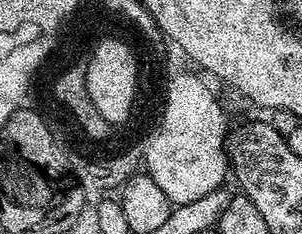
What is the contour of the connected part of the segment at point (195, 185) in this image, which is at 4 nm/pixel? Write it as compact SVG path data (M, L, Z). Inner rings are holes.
M194 74L177 76L173 81L170 79L163 95L165 108L162 120L148 144L144 145L143 168L152 180L159 182L159 190L167 194L170 205L176 206L195 202L197 198L203 198L203 194L211 194L226 183L225 175L228 177L231 172L231 161L225 155L227 123L225 124L225 112L217 101L218 93L203 86Z

